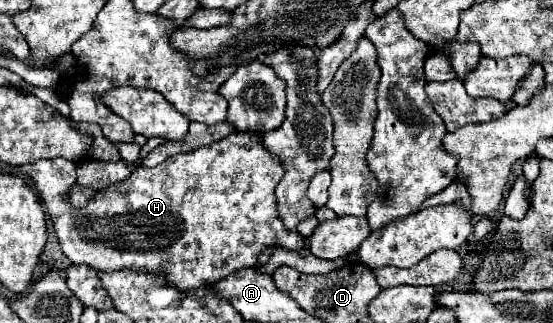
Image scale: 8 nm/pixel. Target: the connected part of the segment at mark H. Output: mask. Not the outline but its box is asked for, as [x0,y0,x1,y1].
[19,133,305,289]

